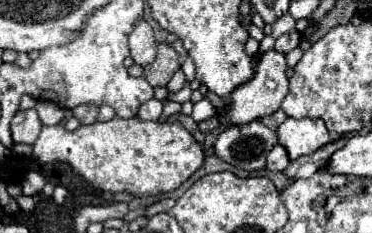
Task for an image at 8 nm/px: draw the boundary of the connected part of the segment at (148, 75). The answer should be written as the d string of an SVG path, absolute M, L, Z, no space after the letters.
M159 43L157 59L149 67L145 67L143 75L153 87L165 87L177 69L179 69L177 51L167 43Z

